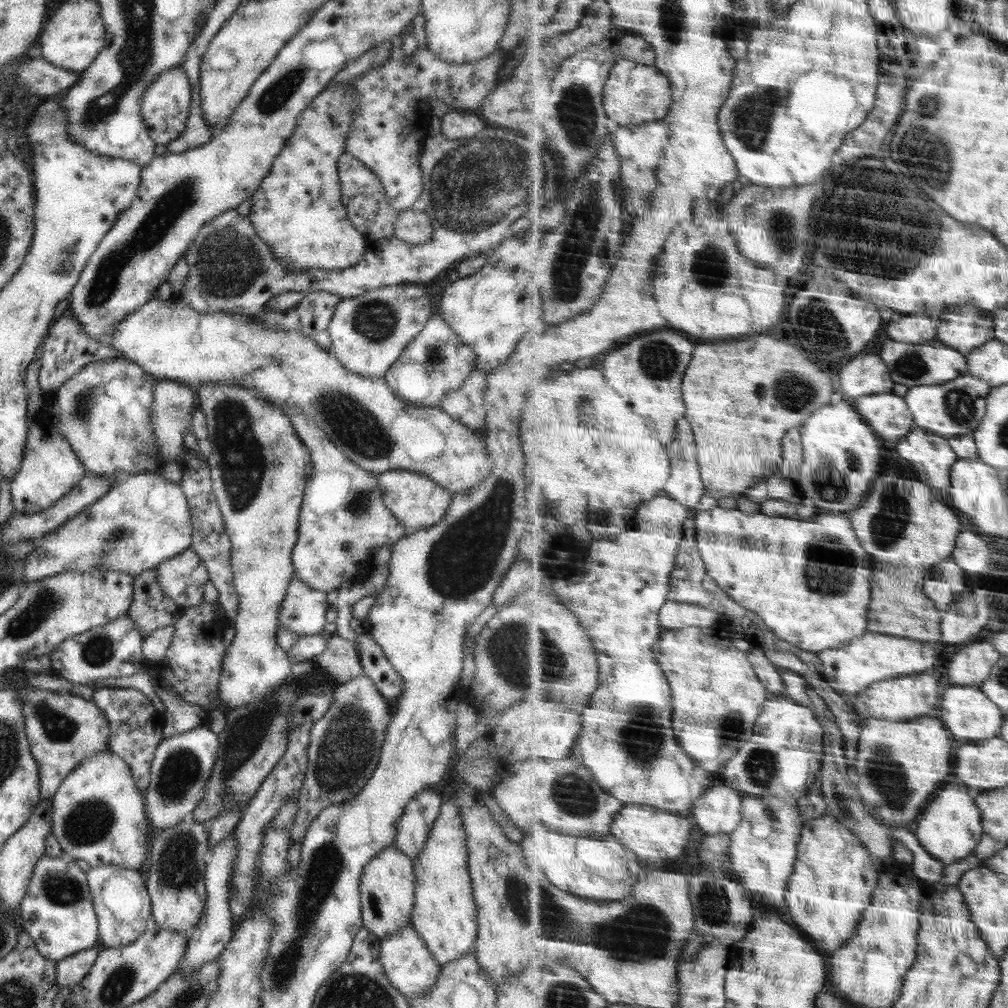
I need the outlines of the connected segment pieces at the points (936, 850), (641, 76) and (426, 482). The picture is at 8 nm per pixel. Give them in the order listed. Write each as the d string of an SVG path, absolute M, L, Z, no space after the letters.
M950 784L938 793L936 800L920 817L917 835L929 853L944 864L952 864L974 854L976 846L982 842L984 831L983 810L977 803L976 792L960 784Z
M620 59L612 69L611 79L605 88L605 107L609 118L620 125L641 125L662 120L669 115L675 103L671 78L656 66Z
M386 471L375 473L375 476L384 497L384 505L396 517L396 521L400 521L410 531L439 524L453 498L453 494L436 484L436 481L414 471Z

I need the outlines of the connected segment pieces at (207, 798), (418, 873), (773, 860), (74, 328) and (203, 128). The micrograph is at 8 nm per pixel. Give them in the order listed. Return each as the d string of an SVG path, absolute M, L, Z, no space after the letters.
M328 635L326 650L322 654L300 662L292 662L289 675L275 692L243 706L234 708L226 715L226 726L217 733L219 750L216 764L207 783L199 805L193 810L192 817L200 822L210 822L211 818L225 812L231 804L247 804L260 788L264 779L283 758L287 749L291 728L291 708L293 704L308 693L314 696L330 695L343 682L363 674L360 664L359 648L353 640L338 635Z
M452 801L441 804L422 852L413 860L414 908L411 925L440 965L458 960L476 946L478 923L468 872L466 833L460 811Z
M779 796L743 797L743 823L732 834L730 848L736 878L752 894L760 894L768 906L782 908L787 904L791 876L796 872L799 846L806 822L796 801Z
M66 310L51 325L48 336L43 338L40 350L42 355L39 359L40 371L38 382L43 393L57 391L59 386L62 386L87 364L98 360L110 360L120 355L112 345L108 346L108 342L105 340L96 340L87 334L70 310Z
M192 94L190 114L188 114L185 131L176 140L166 146L169 153L180 154L200 147L212 140L215 127L207 124L201 109L201 97Z

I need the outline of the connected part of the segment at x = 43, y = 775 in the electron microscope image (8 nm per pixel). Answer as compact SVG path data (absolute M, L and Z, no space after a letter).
M30 685L19 690L24 726L32 756L40 767L41 800L50 800L60 783L85 758L109 751L109 726L105 714L93 703L69 692L45 691Z

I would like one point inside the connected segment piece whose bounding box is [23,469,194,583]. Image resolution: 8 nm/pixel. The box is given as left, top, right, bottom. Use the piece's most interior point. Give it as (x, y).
(144, 520)

